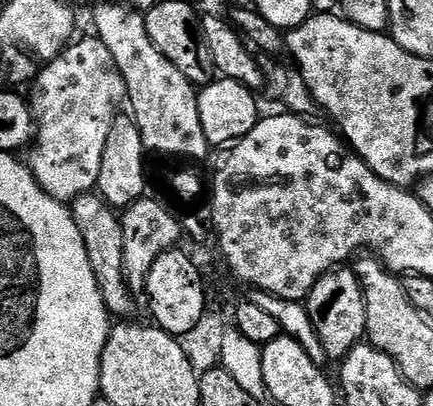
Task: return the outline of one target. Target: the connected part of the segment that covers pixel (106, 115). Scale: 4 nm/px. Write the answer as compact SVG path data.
M96 37L90 39L78 38L76 41L70 42L69 46L51 60L44 64L45 67L41 72L36 72L33 83L33 99L31 95L31 106L33 108L33 121L35 124L35 142L28 148L27 166L32 171L35 181L41 186L52 199L57 199L60 203L69 205L74 199L81 195L88 195L94 190L99 181L99 168L103 165L103 149L107 145L107 133L111 133L111 125L117 120L119 112L122 110L123 104L126 102L125 82L123 81L123 73L119 73L119 65L115 65L115 57L111 57L111 49L107 49L107 45L103 45L103 41Z

